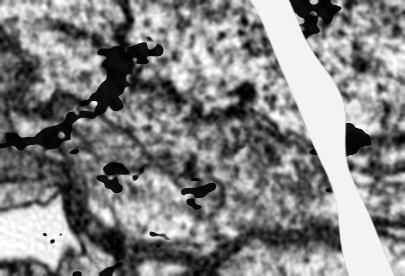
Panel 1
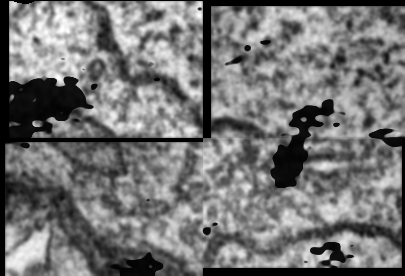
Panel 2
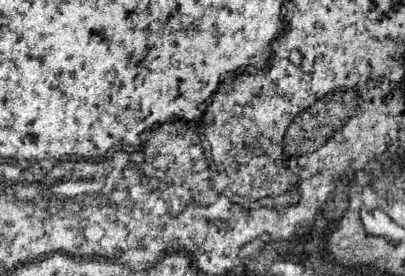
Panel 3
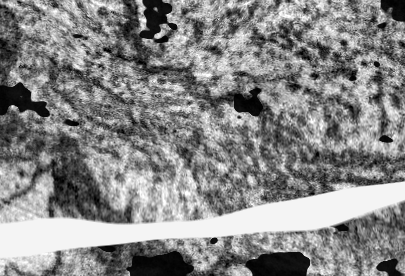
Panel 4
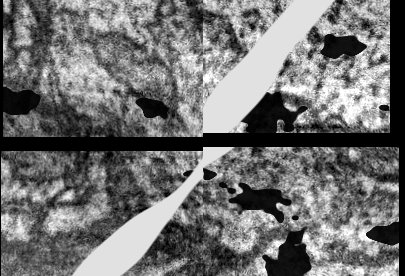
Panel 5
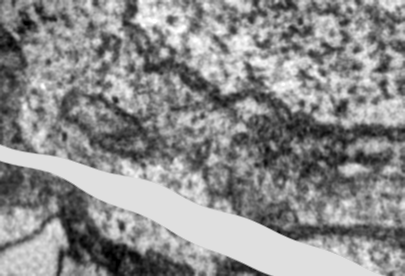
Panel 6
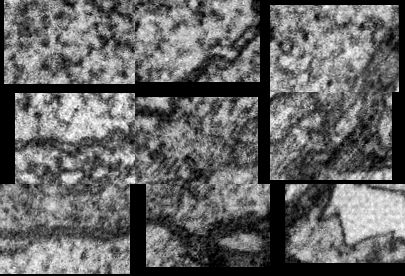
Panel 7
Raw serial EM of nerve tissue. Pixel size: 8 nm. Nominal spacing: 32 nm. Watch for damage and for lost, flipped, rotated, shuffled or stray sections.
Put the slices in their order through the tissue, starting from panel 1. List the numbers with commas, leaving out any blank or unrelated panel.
1, 7, 6, 4, 2, 3, 5

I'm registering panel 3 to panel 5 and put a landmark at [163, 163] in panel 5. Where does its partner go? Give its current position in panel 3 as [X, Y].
[296, 184]

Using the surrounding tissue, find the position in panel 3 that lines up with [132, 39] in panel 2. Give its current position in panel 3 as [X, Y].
[259, 31]

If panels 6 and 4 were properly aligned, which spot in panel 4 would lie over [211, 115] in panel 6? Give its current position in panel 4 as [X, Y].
[199, 112]

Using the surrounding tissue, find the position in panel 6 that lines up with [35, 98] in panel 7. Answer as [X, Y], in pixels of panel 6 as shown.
[377, 86]

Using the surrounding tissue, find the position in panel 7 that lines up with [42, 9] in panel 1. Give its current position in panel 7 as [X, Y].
[349, 11]

